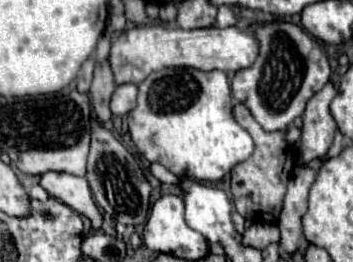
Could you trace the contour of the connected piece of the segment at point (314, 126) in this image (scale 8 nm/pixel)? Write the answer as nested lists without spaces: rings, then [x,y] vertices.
[[[328,82],[306,104],[306,110],[302,116],[304,118],[302,136],[296,142],[298,158],[302,158],[304,164],[312,162],[314,158],[322,158],[332,146],[336,122],[330,114],[330,102],[334,100],[334,96],[336,96],[336,88]]]

